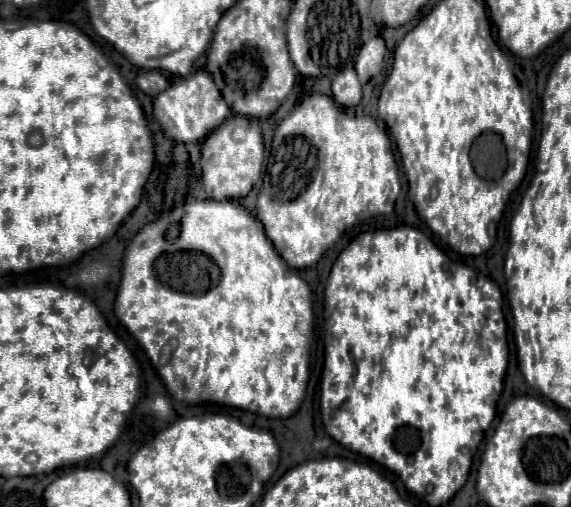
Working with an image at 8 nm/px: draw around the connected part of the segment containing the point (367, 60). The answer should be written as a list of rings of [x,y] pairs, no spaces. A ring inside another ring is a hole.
[[[374,37],[366,45],[362,45],[362,49],[358,51],[356,63],[354,63],[356,73],[358,73],[362,83],[366,83],[368,79],[380,75],[382,63],[384,63],[384,53],[386,53],[386,47],[384,47],[382,37]]]

